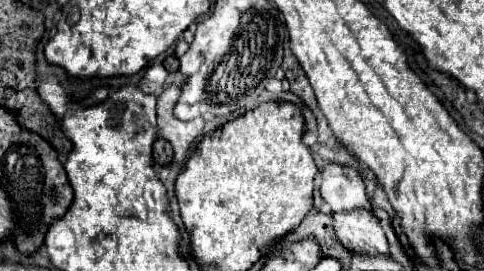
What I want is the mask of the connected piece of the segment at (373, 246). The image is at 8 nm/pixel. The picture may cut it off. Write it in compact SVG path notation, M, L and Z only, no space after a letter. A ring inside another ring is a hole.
M340 211L330 213L332 215L332 229L336 233L336 239L352 251L358 253L382 253L388 255L388 241L386 235L378 223L378 219L364 211Z

